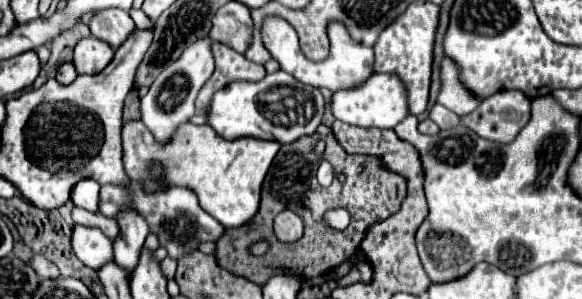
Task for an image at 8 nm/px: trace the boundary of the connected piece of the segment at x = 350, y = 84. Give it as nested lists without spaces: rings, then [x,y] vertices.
[[[269,16],[263,22],[263,44],[267,46],[271,56],[281,64],[281,70],[289,72],[299,82],[311,84],[311,86],[317,86],[317,88],[329,88],[333,92],[353,90],[353,88],[361,86],[363,82],[367,82],[373,74],[373,60],[375,60],[373,48],[367,48],[359,42],[353,42],[351,36],[347,36],[347,30],[339,22],[331,22],[329,40],[331,40],[331,46],[333,46],[329,58],[323,60],[323,62],[311,62],[301,54],[297,33],[285,20]]]

